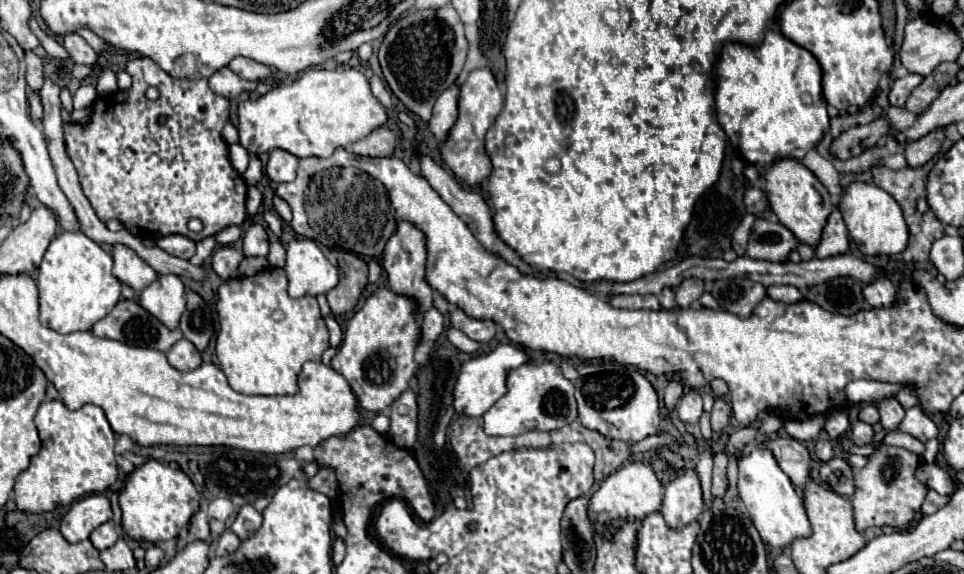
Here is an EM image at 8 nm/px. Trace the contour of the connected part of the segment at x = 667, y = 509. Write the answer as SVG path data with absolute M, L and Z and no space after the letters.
M695 469L681 471L667 487L661 505L661 513L669 527L681 529L689 521L695 521L703 513L701 479Z

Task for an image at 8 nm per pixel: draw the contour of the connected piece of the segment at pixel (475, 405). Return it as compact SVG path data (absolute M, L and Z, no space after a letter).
M511 343L499 345L487 355L469 359L461 367L461 377L457 379L457 389L453 391L455 411L461 415L469 415L469 417L481 417L495 401L499 401L507 393L507 373L525 365L527 361L529 361L529 355L523 351L523 347L511 345Z

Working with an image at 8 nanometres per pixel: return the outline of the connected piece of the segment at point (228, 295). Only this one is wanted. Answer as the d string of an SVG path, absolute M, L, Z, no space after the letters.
M269 267L253 277L235 277L217 289L219 335L215 353L229 385L245 395L293 395L297 391L297 373L307 359L321 361L321 353L329 347L329 333L319 313L317 299L311 295L293 299L287 295L287 275L283 269Z

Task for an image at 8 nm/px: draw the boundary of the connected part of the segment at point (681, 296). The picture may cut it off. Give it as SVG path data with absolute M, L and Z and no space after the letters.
M685 279L677 289L677 305L687 309L703 295L703 281L701 279Z

